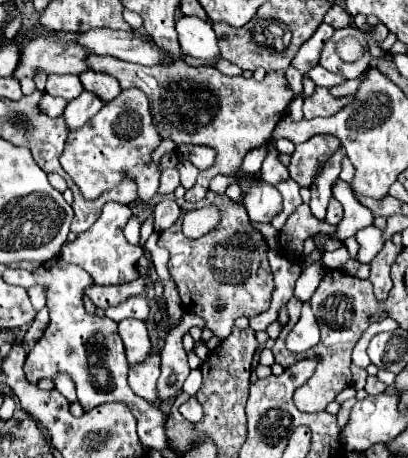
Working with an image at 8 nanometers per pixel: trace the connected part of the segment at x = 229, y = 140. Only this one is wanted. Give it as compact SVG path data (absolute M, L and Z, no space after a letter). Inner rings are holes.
M91 55L87 63L93 71L113 75L119 81L121 89L139 87L147 95L153 125L161 139L171 139L177 147L191 143L215 149L215 163L209 169L199 171L197 183L185 193L185 201L191 203L205 197L199 193L207 193L209 181L215 175L237 173L243 157L251 149L257 149L271 139L273 127L287 113L287 107L295 97L295 93L287 85L283 71L267 71L267 77L263 81L255 81L253 77L227 77L215 67L191 67L181 59L169 67L143 67L117 57ZM213 85L221 85L219 93L215 91L215 95Z

